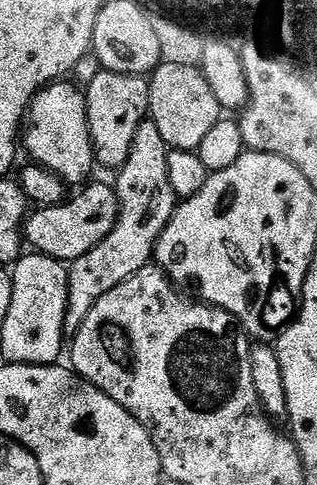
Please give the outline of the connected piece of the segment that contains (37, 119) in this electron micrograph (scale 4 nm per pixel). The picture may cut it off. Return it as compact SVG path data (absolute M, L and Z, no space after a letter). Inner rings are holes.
M55 81L34 96L28 112L28 126L24 131L24 147L30 150L29 158L33 162L55 171L67 184L74 185L81 184L87 178L85 175L95 170L96 160L83 88L66 82L70 81Z

